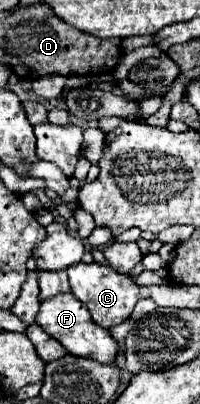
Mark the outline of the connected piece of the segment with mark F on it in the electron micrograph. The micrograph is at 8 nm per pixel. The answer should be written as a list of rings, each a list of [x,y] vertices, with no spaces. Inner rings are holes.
[[[71,292],[55,294],[55,298],[43,300],[41,308],[39,308],[39,314],[37,314],[37,324],[47,334],[51,334],[55,340],[59,340],[69,350],[69,354],[91,358],[91,360],[97,360],[97,362],[103,362],[103,364],[113,362],[115,356],[117,356],[119,344],[111,338],[111,334],[105,328],[97,326],[91,320],[87,306],[83,302],[79,302]]]

